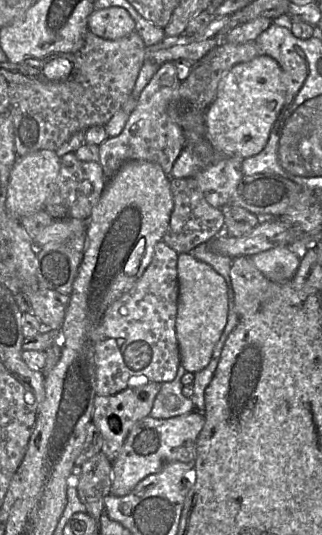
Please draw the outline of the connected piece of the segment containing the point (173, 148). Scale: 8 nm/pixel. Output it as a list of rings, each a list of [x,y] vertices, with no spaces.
[[[172,61],[160,64],[149,83],[140,92],[137,105],[129,115],[122,132],[109,137],[99,146],[99,163],[106,179],[115,173],[128,161],[145,160],[157,163],[164,173],[171,177],[173,165],[185,147],[185,137],[182,128],[174,123],[167,113],[168,103],[177,91],[180,80]]]

